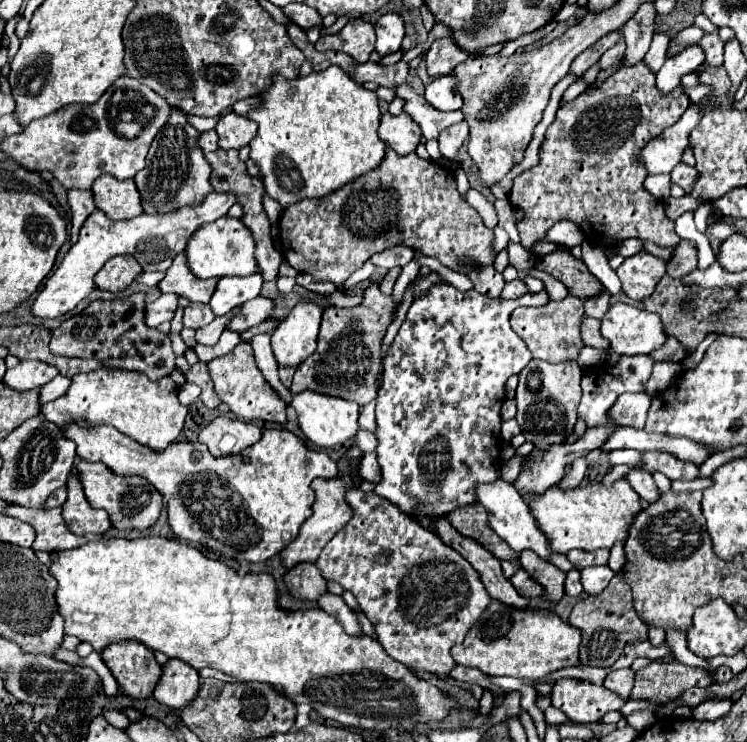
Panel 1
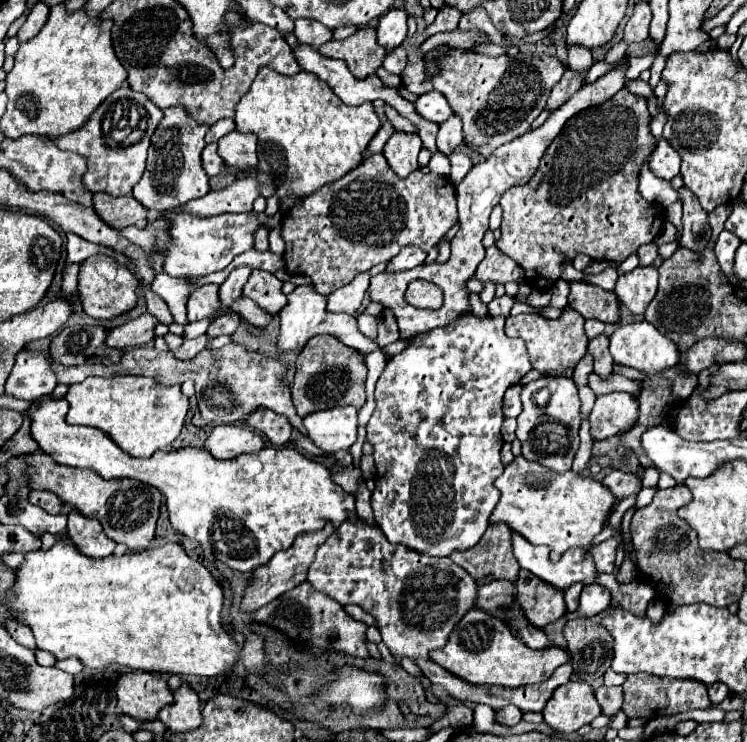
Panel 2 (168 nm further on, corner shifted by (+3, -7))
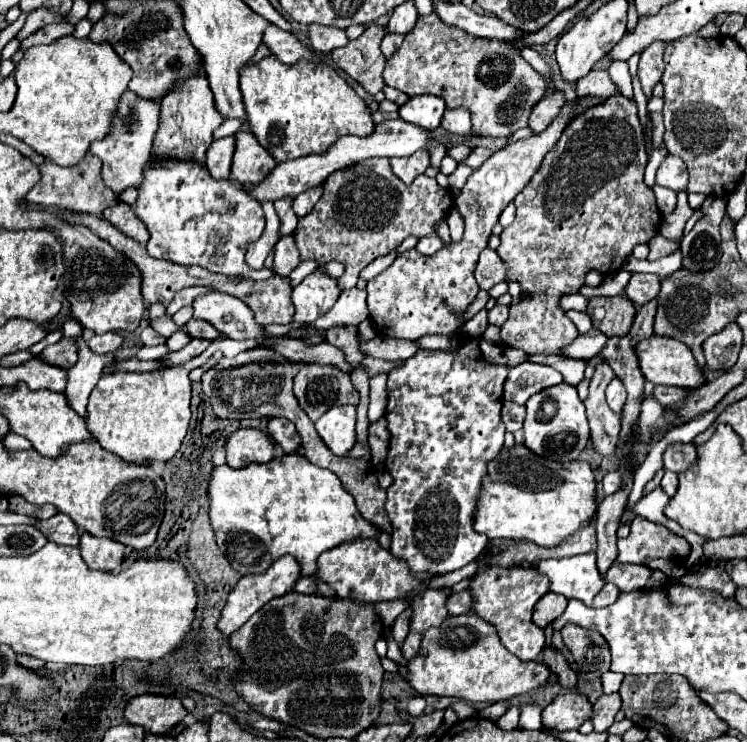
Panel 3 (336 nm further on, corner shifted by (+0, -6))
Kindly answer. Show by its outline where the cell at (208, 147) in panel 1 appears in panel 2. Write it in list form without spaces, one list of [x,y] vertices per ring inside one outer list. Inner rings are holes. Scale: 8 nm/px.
[[[210,143],[210,145],[204,147],[204,151],[202,151],[202,165],[204,165],[204,171],[208,173],[208,177],[218,175],[224,169],[224,161],[216,153],[216,143]]]

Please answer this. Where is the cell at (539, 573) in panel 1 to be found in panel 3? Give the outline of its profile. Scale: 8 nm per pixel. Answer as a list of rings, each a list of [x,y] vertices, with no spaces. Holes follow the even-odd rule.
[[[545,594],[539,604],[535,604],[535,612],[533,612],[533,620],[539,628],[547,628],[555,618],[559,618],[567,608],[567,598],[559,596],[559,594]]]

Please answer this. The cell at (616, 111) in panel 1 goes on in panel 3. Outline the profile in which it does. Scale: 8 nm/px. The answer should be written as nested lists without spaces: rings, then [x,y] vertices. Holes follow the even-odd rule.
[[[611,96],[567,124],[557,144],[547,152],[541,168],[523,192],[517,194],[517,216],[513,224],[501,232],[497,252],[507,264],[505,282],[517,282],[521,286],[521,298],[517,304],[509,306],[509,318],[501,328],[501,338],[507,346],[527,354],[557,354],[559,348],[571,344],[579,336],[577,328],[559,306],[559,298],[579,292],[579,288],[585,286],[585,274],[591,270],[599,274],[619,270],[631,256],[633,246],[649,242],[657,234],[661,214],[653,190],[643,182],[645,166],[647,152],[635,102],[623,96]]]

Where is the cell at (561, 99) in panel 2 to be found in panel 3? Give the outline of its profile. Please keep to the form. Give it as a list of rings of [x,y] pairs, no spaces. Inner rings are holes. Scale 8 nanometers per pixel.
[[[555,92],[555,94],[539,100],[539,104],[533,108],[533,112],[529,116],[529,124],[527,124],[533,130],[533,134],[543,132],[555,120],[555,116],[559,116],[563,104],[565,104],[565,98],[561,92]]]

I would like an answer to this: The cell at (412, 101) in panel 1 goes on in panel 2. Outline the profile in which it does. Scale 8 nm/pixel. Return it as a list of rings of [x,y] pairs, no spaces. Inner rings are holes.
[[[312,47],[294,49],[294,55],[296,55],[296,59],[298,59],[298,63],[300,63],[300,67],[302,67],[304,71],[314,73],[314,75],[318,75],[322,81],[326,81],[326,83],[334,89],[334,93],[336,93],[344,103],[348,103],[348,105],[360,105],[360,103],[364,103],[364,101],[376,101],[376,99],[380,99],[380,101],[392,105],[402,117],[406,117],[406,119],[416,127],[416,131],[418,131],[418,135],[420,135],[424,147],[430,149],[432,153],[436,153],[436,135],[439,130],[439,125],[430,123],[430,121],[424,121],[424,119],[416,113],[414,103],[408,101],[408,99],[404,99],[404,97],[400,95],[398,87],[388,87],[388,85],[384,85],[384,83],[380,81],[378,75],[374,75],[374,77],[366,77],[366,79],[356,79],[356,77],[350,73],[348,65],[344,65],[344,61],[322,57],[322,55],[320,55],[316,49],[312,49]]]

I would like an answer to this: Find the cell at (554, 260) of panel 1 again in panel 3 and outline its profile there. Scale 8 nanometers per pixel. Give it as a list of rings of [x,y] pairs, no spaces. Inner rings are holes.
[[[597,296],[589,302],[589,316],[605,336],[627,336],[637,310],[629,298]]]

